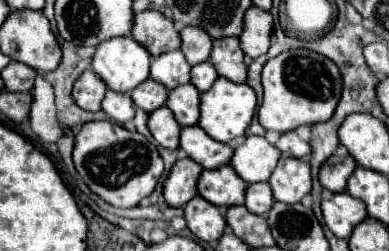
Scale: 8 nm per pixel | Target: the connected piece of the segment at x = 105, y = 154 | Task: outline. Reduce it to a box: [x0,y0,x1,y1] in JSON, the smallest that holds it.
[72,122,164,208]

